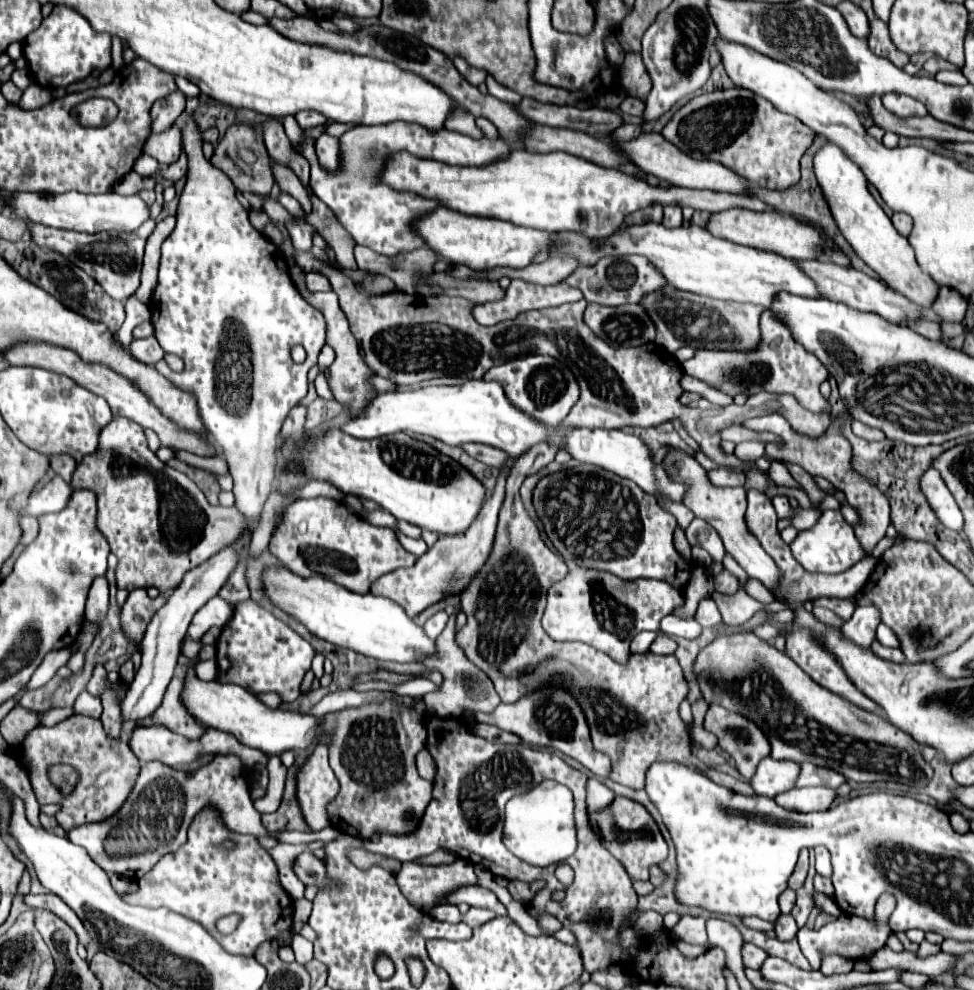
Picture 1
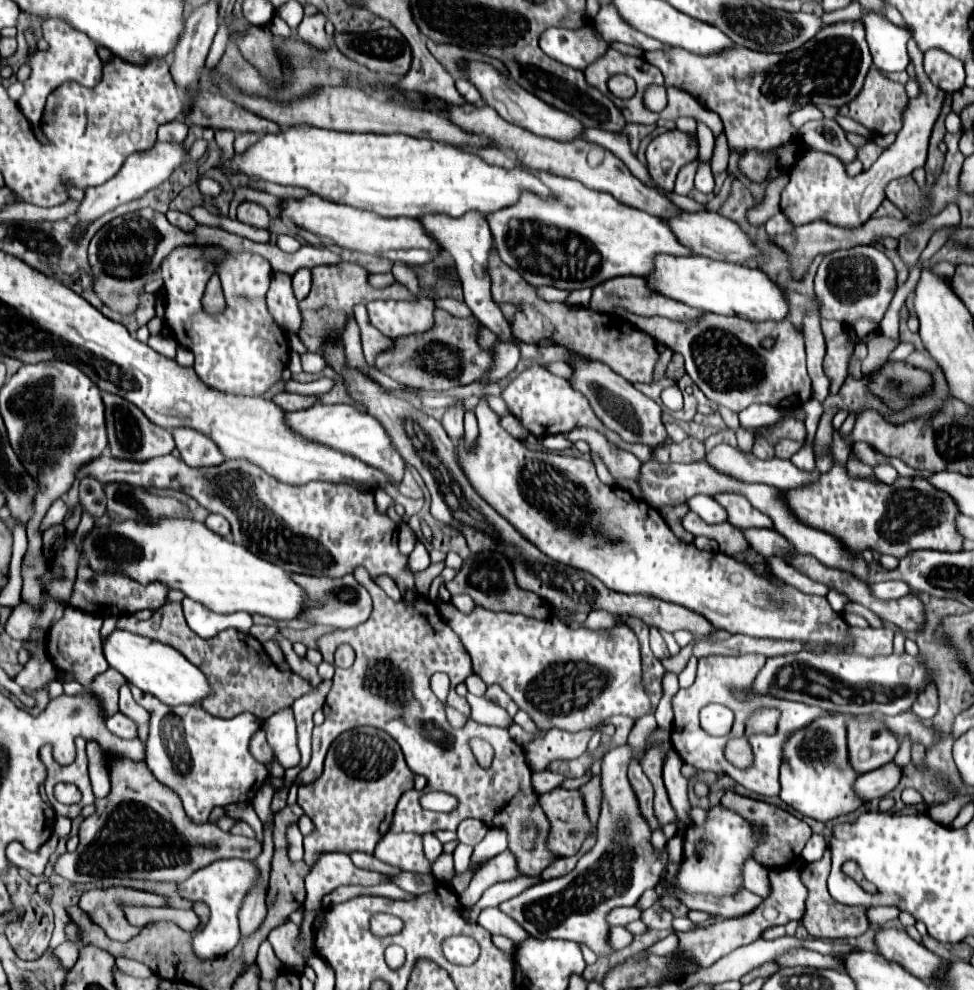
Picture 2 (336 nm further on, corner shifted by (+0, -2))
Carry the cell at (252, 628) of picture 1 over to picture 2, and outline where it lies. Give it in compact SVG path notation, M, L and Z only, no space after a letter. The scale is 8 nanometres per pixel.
M292 707L280 709L272 717L268 717L262 723L262 729L268 737L272 751L276 753L276 759L282 763L282 767L288 769L288 767L298 765L300 751L298 751L298 733L296 733Z

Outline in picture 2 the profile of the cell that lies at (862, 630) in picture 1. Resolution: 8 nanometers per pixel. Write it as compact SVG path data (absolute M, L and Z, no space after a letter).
M884 581L884 583L876 583L870 587L872 595L880 601L890 601L890 599L900 599L904 595L910 593L910 587L902 581Z

